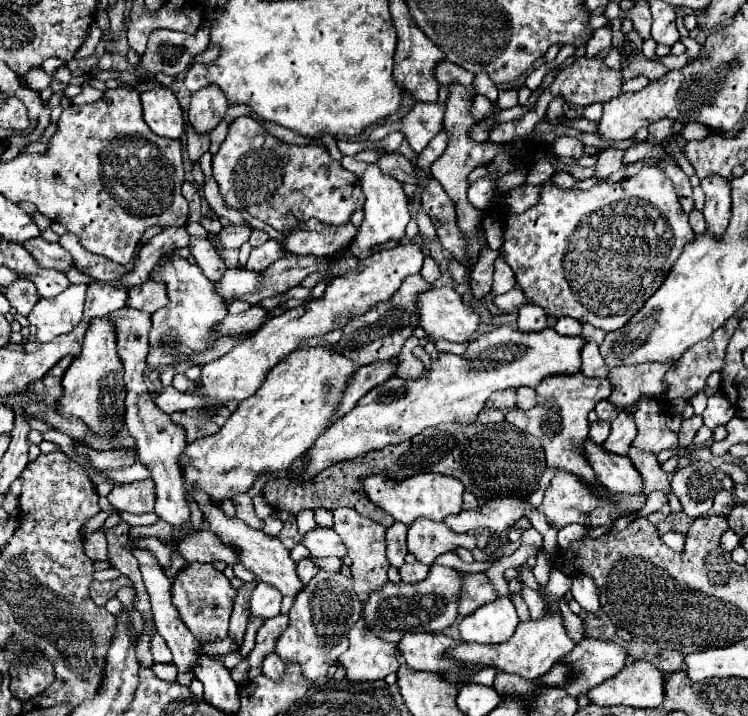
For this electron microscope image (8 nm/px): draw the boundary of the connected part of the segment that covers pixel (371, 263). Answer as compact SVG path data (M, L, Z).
M408 242L408 244L400 244L396 248L390 248L390 250L374 252L370 258L362 260L356 270L350 270L348 274L334 278L328 284L322 300L310 300L304 306L290 308L284 314L266 320L264 326L258 328L250 338L236 344L222 358L206 364L200 374L200 384L190 382L184 374L176 374L174 388L180 392L198 388L204 398L212 400L212 404L204 406L204 410L220 408L228 400L238 400L238 402L246 400L260 388L260 384L264 382L270 368L274 368L282 358L286 358L290 352L294 352L302 344L304 338L324 336L336 328L342 328L346 324L346 320L350 320L350 316L368 312L372 308L372 304L386 302L400 288L400 284L406 276L418 274L422 270L422 262L424 262L424 252L416 242Z

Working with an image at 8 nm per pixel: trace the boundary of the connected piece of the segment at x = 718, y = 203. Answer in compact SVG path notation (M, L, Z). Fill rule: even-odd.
M708 176L702 180L702 190L706 194L706 206L702 210L706 220L706 232L710 232L714 238L722 238L728 222L732 218L730 214L730 180L722 176Z

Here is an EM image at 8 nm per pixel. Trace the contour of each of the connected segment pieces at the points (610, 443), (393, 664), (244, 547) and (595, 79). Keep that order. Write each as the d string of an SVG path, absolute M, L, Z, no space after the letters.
M620 412L616 416L616 420L610 424L610 436L606 438L606 442L602 444L602 448L610 454L618 454L618 456L626 456L630 450L630 444L634 440L634 418L626 412Z
M364 616L350 628L350 648L340 656L342 666L346 668L346 678L352 682L382 680L390 672L398 670L396 644L382 640L368 630Z
M198 492L198 504L202 504L202 510L206 512L206 520L210 520L212 532L222 536L222 540L226 540L228 544L236 546L240 562L248 570L252 570L258 580L264 580L264 582L276 586L282 592L282 596L296 598L296 594L304 588L304 584L296 574L296 562L290 558L290 550L286 550L278 538L272 538L262 530L250 528L248 524L244 524L238 518L228 518L220 508L206 508L206 494L204 492Z
M580 56L576 58L576 62L564 70L560 70L560 74L554 78L554 82L542 92L544 96L544 106L548 106L548 102L552 102L556 96L564 98L566 102L572 102L576 106L590 106L594 102L608 102L614 96L620 96L620 88L622 88L622 76L620 76L620 68L608 68L604 64L602 58L586 58Z

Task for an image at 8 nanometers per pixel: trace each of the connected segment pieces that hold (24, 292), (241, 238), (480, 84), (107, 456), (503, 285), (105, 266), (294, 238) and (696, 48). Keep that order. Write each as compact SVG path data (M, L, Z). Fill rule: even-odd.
M14 280L10 286L4 288L4 296L8 298L12 308L26 317L40 300L38 292L36 292L34 284L30 284L30 280Z
M230 224L226 228L222 228L222 232L218 234L218 238L222 240L222 244L226 248L240 248L252 234L250 224Z
M486 74L476 76L474 90L476 90L476 94L484 94L490 102L496 102L496 98L498 98L498 90L496 90L496 86L492 84L492 80Z
M76 444L76 448L78 448L78 452L88 452L92 466L96 466L100 470L126 468L136 462L136 448L116 448L116 450L106 450L106 452L98 452L98 450L80 446L80 444Z
M501 255L496 259L494 264L494 274L493 274L493 286L492 292L498 296L498 294L506 294L514 284L514 272L512 268L504 262L504 258Z
M64 234L60 236L60 246L64 250L68 250L72 254L72 258L76 260L76 268L96 280L108 282L108 280L116 280L118 276L122 276L122 272L128 270L128 266L124 264L116 264L112 260L106 260L102 256L94 256L90 252L86 252L80 244L78 238L74 234Z
M310 218L284 236L284 248L298 256L312 254L318 258L336 258L344 248L350 246L354 234L356 226L352 222L342 228L330 228L316 218Z
M681 37L680 41L686 47L686 53L688 55L688 62L699 57L701 46L700 44L691 37Z

